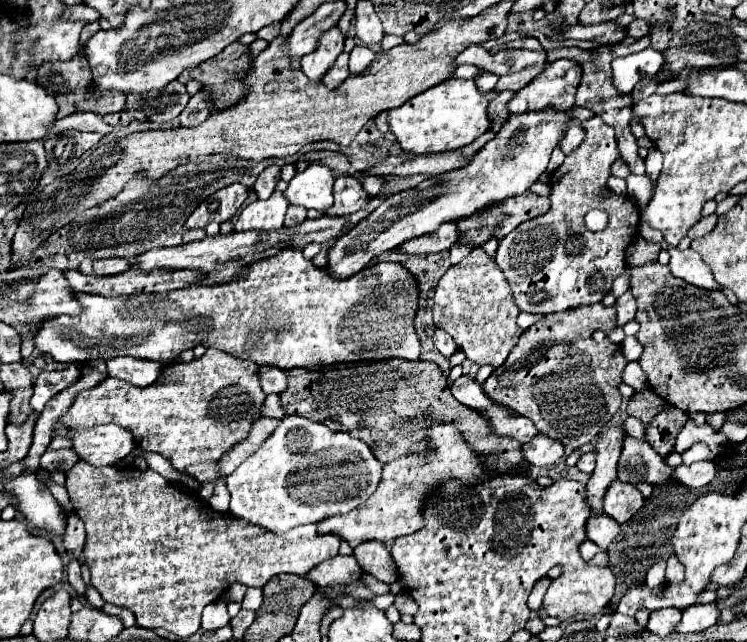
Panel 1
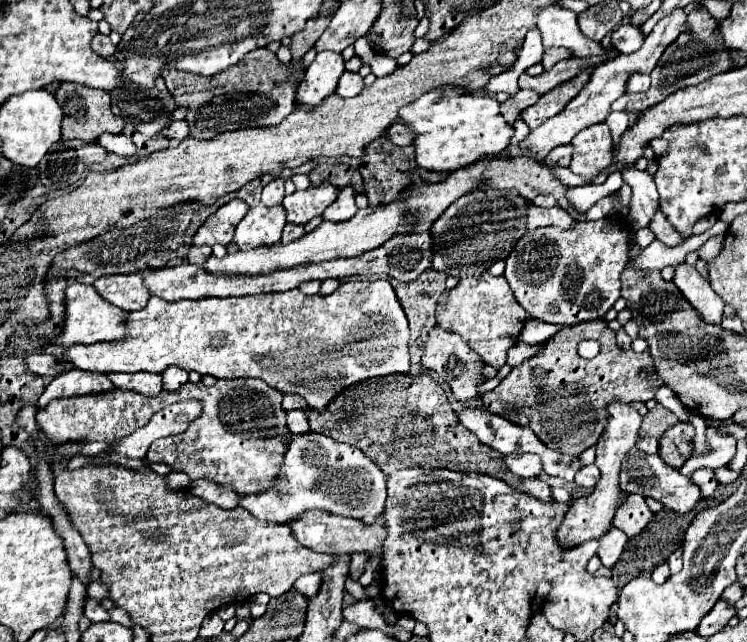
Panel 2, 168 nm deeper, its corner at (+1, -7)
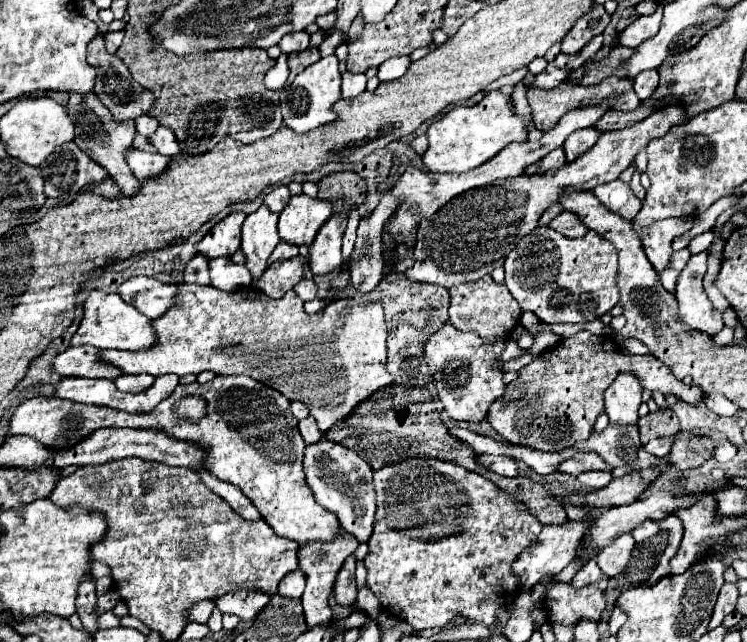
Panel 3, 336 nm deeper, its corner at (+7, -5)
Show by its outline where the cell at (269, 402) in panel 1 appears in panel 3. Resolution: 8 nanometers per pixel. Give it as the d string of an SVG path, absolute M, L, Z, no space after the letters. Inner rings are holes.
M311 415L299 421L299 431L301 431L305 443L317 443L321 439L321 431L319 431L319 427Z

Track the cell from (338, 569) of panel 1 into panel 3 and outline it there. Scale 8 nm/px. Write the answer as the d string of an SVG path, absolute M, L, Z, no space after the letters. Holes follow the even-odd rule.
M293 571L293 573L285 575L285 579L281 579L277 593L283 595L283 597L301 597L303 587L305 587L303 571Z

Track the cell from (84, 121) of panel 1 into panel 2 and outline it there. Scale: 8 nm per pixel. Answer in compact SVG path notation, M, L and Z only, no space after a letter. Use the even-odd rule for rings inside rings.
M105 133L103 137L99 137L99 143L107 149L107 153L117 153L119 157L127 157L133 159L137 157L137 147L131 139L127 139L125 135L111 135Z

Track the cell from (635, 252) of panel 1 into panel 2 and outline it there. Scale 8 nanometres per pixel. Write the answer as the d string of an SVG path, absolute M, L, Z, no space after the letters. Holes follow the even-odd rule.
M717 221L709 230L700 235L691 235L691 239L685 239L677 247L665 247L661 241L653 241L649 247L641 251L641 255L635 259L637 269L665 269L675 267L685 261L685 257L691 251L697 251L707 239L715 235L725 235L729 225L723 221Z

